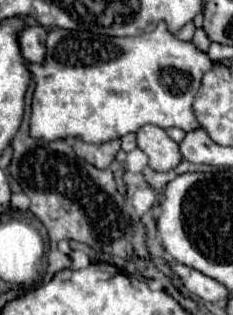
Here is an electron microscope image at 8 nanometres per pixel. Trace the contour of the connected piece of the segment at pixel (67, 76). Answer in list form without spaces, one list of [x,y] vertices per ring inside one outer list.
[[[161,21],[151,33],[139,37],[107,37],[87,31],[49,29],[47,59],[43,65],[29,65],[35,81],[31,107],[31,135],[53,141],[63,137],[81,137],[87,143],[105,143],[109,139],[137,133],[143,125],[179,127],[183,131],[201,129],[193,113],[193,99],[201,87],[201,77],[213,67],[209,55],[191,41],[177,39]]]

